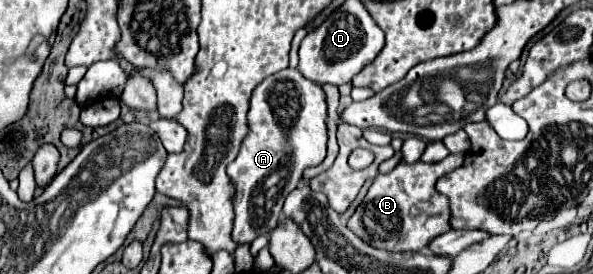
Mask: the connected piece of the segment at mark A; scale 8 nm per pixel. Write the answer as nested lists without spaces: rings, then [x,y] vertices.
[[[287,67],[287,69],[281,69],[281,71],[265,77],[253,89],[249,103],[251,103],[249,105],[249,135],[245,137],[235,161],[227,165],[227,175],[231,179],[231,185],[235,187],[235,193],[233,193],[235,221],[233,221],[231,237],[237,245],[251,243],[259,235],[271,237],[271,231],[279,225],[285,197],[297,187],[297,183],[301,181],[301,175],[307,167],[319,165],[325,159],[325,149],[327,149],[325,93],[323,93],[321,85],[305,79],[297,69]]]

